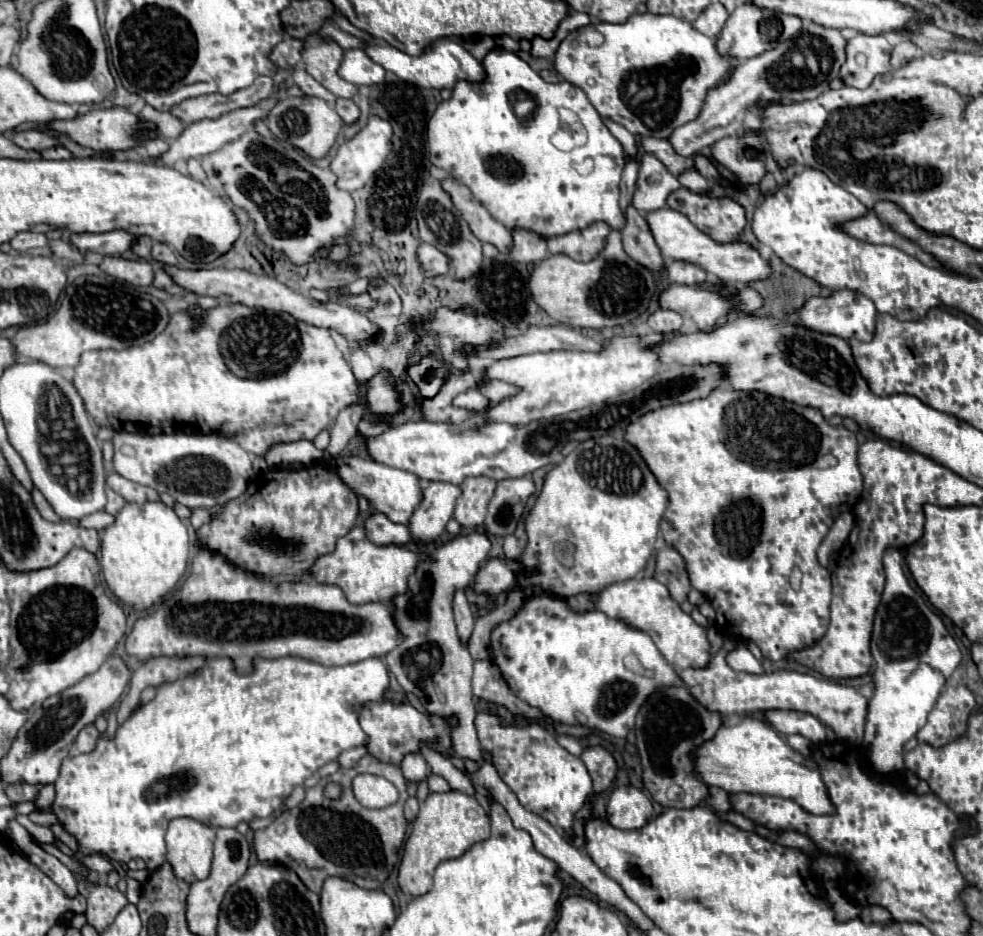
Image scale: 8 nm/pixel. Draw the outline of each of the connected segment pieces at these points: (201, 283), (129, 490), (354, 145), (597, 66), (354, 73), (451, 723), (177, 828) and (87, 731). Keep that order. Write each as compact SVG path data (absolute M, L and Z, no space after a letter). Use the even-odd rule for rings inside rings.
M165 266L165 268L171 272L173 280L179 286L183 286L183 288L195 292L195 294L213 296L221 304L245 304L245 306L251 306L251 308L267 308L267 310L273 310L273 312L287 312L301 322L307 322L307 324L313 324L313 326L323 326L323 328L329 328L329 330L337 330L351 344L371 340L373 334L381 332L381 328L377 324L369 322L359 310L339 306L335 302L323 304L323 302L317 302L313 298L305 298L301 294L295 294L285 284L281 284L275 278L269 278L269 276L257 276L257 274L251 274L247 270L197 270L197 272L191 272L191 270L179 270L179 268L171 268L171 266Z
M111 472L107 476L107 486L113 488L117 494L121 494L127 502L143 504L143 502L157 502L159 500L159 492L157 490L153 490L149 486L135 484L131 480L125 480L123 476L117 476L115 472Z
M371 116L367 126L363 130L359 130L351 140L343 142L335 154L335 158L329 164L329 170L337 176L337 188L353 192L357 188L363 188L365 182L371 178L373 172L377 172L381 168L381 164L385 162L385 156L391 150L391 128L387 120L381 120L377 116Z
M633 14L623 24L611 24L611 22L593 22L591 28L599 30L605 36L605 42L597 48L579 46L573 48L571 40L577 36L577 32L569 34L553 54L553 66L557 74L577 84L585 90L589 102L597 108L597 112L605 118L611 118L613 122L625 126L631 134L637 136L655 136L655 138L669 138L669 134L691 120L697 118L701 104L705 100L705 92L721 82L721 78L727 76L731 68L731 58L721 56L715 48L715 40L703 36L701 32L693 30L689 22L683 22L675 16L661 16L661 14Z
M353 48L345 50L343 62L339 66L339 76L355 86L379 84L385 78L385 70L373 60L369 60L369 56L361 52L361 48Z
M367 702L359 710L359 724L363 732L367 734L367 754L385 762L385 764L401 764L407 754L419 754L421 742L427 742L427 746L443 756L453 756L453 742L451 742L451 730L457 726L457 718L449 716L437 716L437 714L423 714L417 708L413 708L407 702Z
M189 818L169 822L167 834L167 862L173 866L177 878L185 882L205 880L211 872L215 830Z
M93 724L85 726L85 728L79 732L77 740L75 740L75 750L77 750L77 752L91 752L91 750L95 748L97 738L99 738L99 732L95 730L95 726L93 726Z

